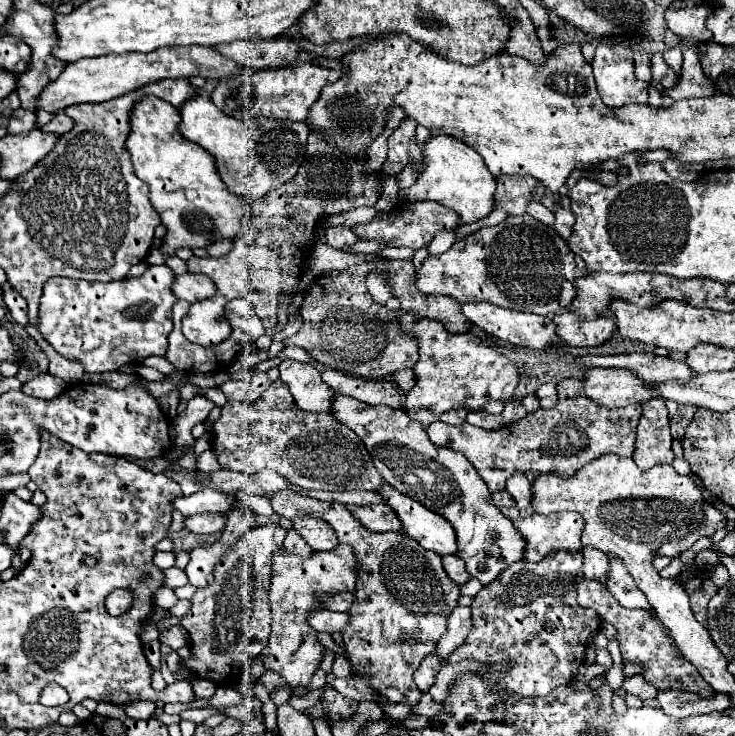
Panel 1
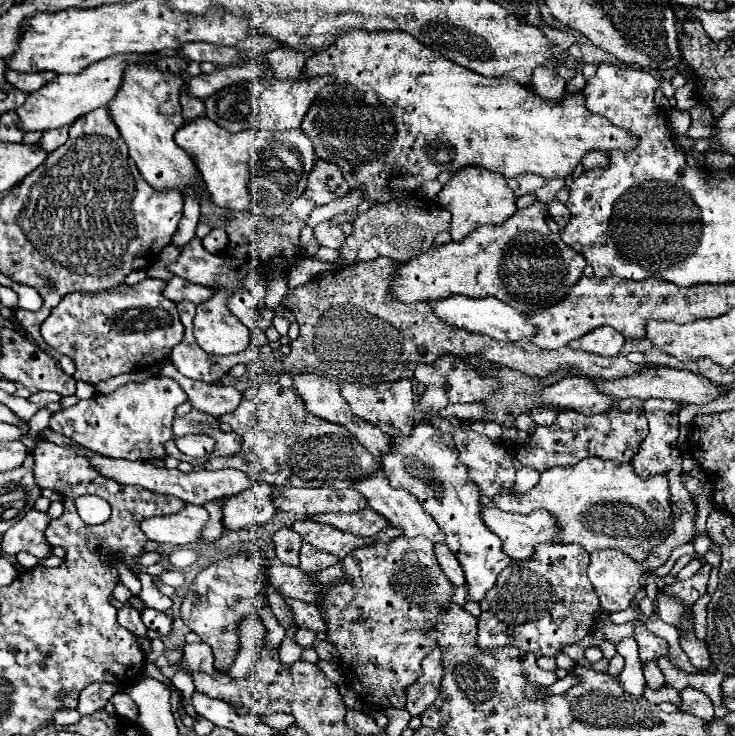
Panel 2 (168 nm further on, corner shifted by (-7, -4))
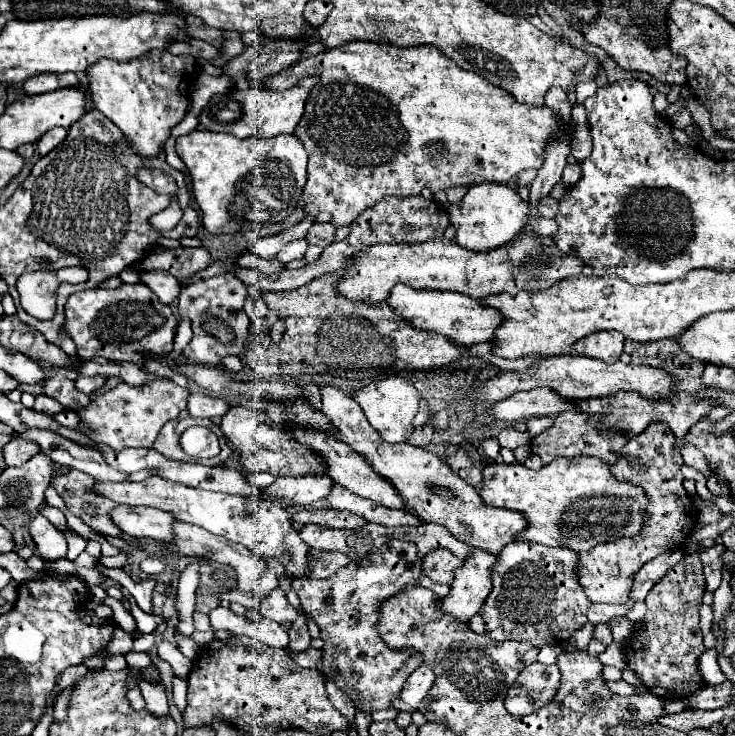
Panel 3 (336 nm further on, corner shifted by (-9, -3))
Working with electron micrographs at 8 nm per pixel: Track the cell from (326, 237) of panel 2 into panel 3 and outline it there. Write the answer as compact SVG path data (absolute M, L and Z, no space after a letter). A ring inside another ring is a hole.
M326 222L326 224L314 224L314 226L308 230L306 240L308 240L310 244L316 244L316 246L326 248L328 244L332 244L334 232L336 232L336 228L330 226L330 222Z

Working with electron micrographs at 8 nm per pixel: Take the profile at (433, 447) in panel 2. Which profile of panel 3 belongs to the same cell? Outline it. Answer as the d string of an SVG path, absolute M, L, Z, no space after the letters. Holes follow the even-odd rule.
M474 550L464 566L454 572L450 594L436 600L436 606L458 622L470 622L470 618L482 608L486 594L490 594L490 566L494 566L494 560L494 554Z

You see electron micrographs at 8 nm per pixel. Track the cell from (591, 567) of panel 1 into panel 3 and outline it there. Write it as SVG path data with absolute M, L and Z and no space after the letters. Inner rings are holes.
M650 426L638 438L632 438L620 452L618 460L610 466L614 478L622 482L636 484L644 490L648 504L646 516L642 520L642 530L632 538L618 538L594 546L588 552L578 554L578 580L590 602L608 602L624 604L632 588L634 574L648 560L670 552L680 550L696 526L696 510L682 486L682 456L674 452L674 436L666 426Z

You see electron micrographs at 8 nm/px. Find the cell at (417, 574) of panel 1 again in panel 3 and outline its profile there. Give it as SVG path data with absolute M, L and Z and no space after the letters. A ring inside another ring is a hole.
M404 540L386 542L380 550L368 554L366 558L352 560L344 570L334 574L334 578L292 578L292 590L302 602L302 610L318 624L320 638L324 640L322 662L318 672L334 682L342 692L350 696L356 710L366 714L390 708L390 702L398 698L406 678L418 668L418 654L394 654L386 650L386 644L378 638L374 630L378 622L378 602L390 598L406 584L418 584L422 576L422 560L416 558L414 546Z

